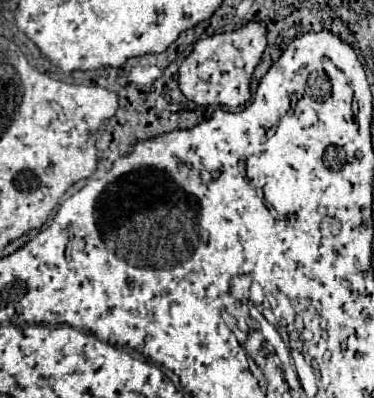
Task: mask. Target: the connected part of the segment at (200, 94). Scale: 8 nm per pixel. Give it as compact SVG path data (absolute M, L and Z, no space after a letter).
M249 22L235 32L223 32L199 40L193 52L185 58L179 68L179 88L197 106L243 106L249 98L249 76L261 62L267 46L267 30L259 22Z

